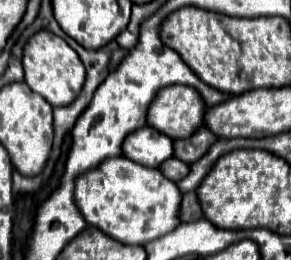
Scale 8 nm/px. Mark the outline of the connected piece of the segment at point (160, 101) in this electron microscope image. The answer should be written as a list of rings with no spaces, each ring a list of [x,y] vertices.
[[[171,85],[167,89],[157,91],[155,101],[151,101],[147,109],[147,125],[153,129],[159,127],[159,131],[171,139],[185,139],[191,137],[191,133],[203,125],[203,113],[205,113],[205,103],[197,91],[193,91],[187,85]]]

